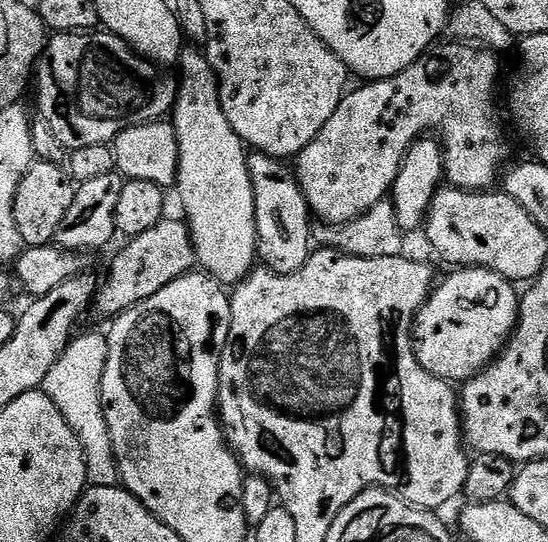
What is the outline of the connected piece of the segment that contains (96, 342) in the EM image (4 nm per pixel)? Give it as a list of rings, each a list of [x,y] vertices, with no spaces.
[[[79,333],[68,344],[68,348],[52,364],[52,372],[41,384],[41,391],[60,408],[64,420],[68,420],[68,428],[76,432],[80,444],[84,448],[86,461],[86,480],[90,486],[119,485],[118,461],[114,459],[112,440],[108,432],[108,424],[102,407],[102,381],[104,368],[108,364],[109,337],[102,334]]]

